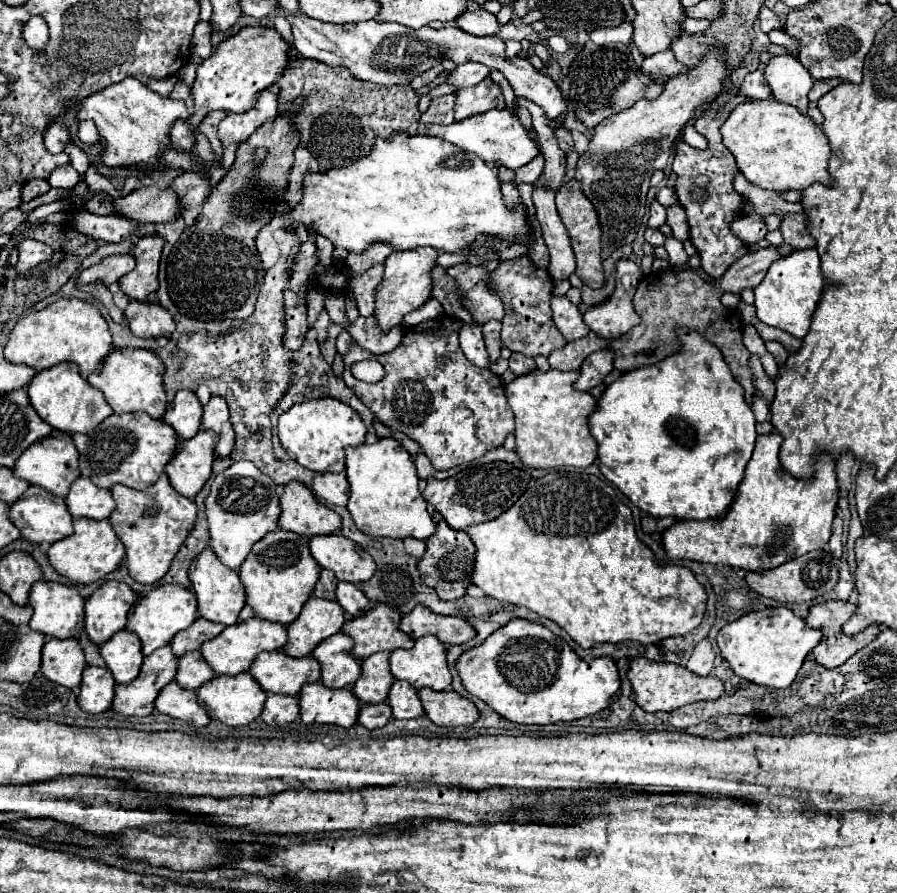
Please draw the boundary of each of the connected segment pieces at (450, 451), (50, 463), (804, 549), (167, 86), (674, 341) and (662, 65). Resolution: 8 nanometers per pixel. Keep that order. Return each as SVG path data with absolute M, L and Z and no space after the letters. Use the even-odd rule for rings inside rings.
M440 315L436 319L420 323L416 327L408 327L402 343L392 353L372 357L368 351L360 349L354 343L350 347L350 351L344 355L344 375L342 375L344 383L364 401L364 405L368 405L372 409L372 413L384 425L388 425L390 429L398 429L398 431L406 433L410 439L414 439L420 445L422 453L430 459L430 463L438 471L446 471L456 465L462 465L462 463L482 457L484 453L500 447L504 443L504 439L514 431L514 413L506 401L504 385L502 385L500 377L494 375L490 369L476 367L474 363L470 363L464 357L460 343L458 343L460 325L462 325L460 319ZM362 359L378 359L386 369L384 379L378 383L366 383L366 381L356 379L350 371L350 367L352 367L352 363L362 361Z
M54 433L54 435L48 435L48 437L40 439L40 441L36 441L36 445L30 445L20 455L20 459L16 461L12 471L14 471L14 475L18 479L28 481L30 485L44 487L52 495L64 499L68 495L70 485L80 475L80 471L78 471L78 451L76 451L76 447L74 447L74 443L72 443L68 433Z
M778 433L760 435L756 449L746 465L738 485L738 495L728 513L706 521L678 521L662 533L664 551L670 559L688 559L700 563L728 565L744 571L776 569L782 563L824 549L830 539L830 527L838 501L834 461L820 455L816 475L810 483L788 475L778 461L782 437Z
M170 75L168 79L150 79L150 81L148 81L148 87L150 87L154 93L158 93L158 95L168 97L170 91L172 91L172 87L174 87L174 83L176 83L176 75Z
M772 245L768 249L746 253L742 259L732 263L722 277L716 277L712 281L704 281L692 269L678 271L678 269L668 267L668 269L652 271L650 275L642 277L642 281L638 283L636 295L634 295L634 309L638 315L642 315L642 327L630 329L620 339L600 339L596 333L590 331L586 337L566 343L564 347L552 351L548 357L550 367L560 369L560 371L576 371L582 365L584 357L588 357L594 351L602 351L602 349L610 347L614 353L614 367L620 373L624 373L624 371L630 371L636 367L656 365L658 361L670 357L672 353L678 353L682 345L678 341L676 331L680 331L684 327L706 329L706 341L714 343L722 351L734 379L746 391L746 401L752 405L754 385L752 385L752 373L748 367L750 351L742 343L742 319L736 309L722 307L720 297L724 293L740 293L742 289L752 289L752 287L760 285L760 281L764 279L764 273L768 271L768 265L776 259L780 259L780 253Z
M668 49L664 53L658 53L658 55L652 55L652 57L644 57L642 61L642 67L640 67L646 75L650 75L654 81L662 83L676 75L676 73L684 73L684 65L680 65L674 57L674 53Z

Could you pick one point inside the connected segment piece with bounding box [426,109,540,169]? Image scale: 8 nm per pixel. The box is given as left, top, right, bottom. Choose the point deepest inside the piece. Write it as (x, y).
(498, 137)

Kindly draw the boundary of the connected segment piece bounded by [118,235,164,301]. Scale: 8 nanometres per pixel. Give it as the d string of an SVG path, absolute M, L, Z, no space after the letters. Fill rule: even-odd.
M146 235L140 237L140 241L132 247L130 255L136 259L136 267L118 281L124 295L136 301L146 301L146 297L158 289L158 263L162 245L162 237Z

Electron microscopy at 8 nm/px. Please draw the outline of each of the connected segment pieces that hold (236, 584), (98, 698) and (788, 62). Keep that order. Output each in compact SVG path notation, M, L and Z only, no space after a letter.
M210 549L200 553L200 557L196 557L196 561L192 561L188 573L190 573L192 589L194 589L196 599L198 599L198 613L204 619L208 619L208 621L216 621L216 623L224 623L224 625L234 625L236 619L238 619L240 609L246 605L244 587L240 583L238 573L228 569L228 567L224 567Z
M86 667L82 673L82 685L78 695L78 705L86 713L108 711L114 699L116 681L112 673L104 667Z
M772 57L764 69L764 77L778 101L794 105L800 113L808 111L808 91L814 87L814 79L796 57Z

